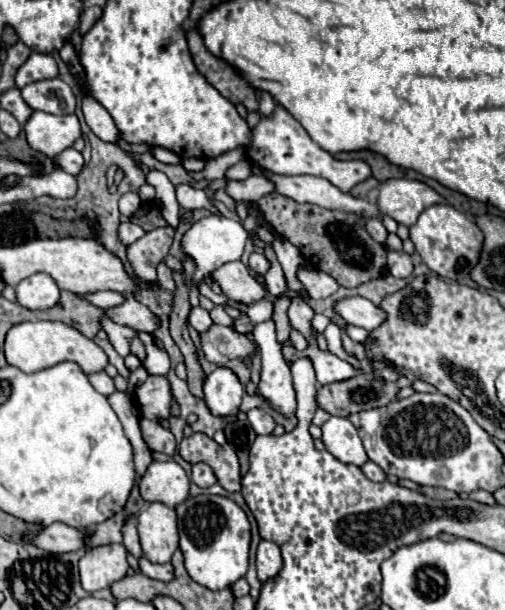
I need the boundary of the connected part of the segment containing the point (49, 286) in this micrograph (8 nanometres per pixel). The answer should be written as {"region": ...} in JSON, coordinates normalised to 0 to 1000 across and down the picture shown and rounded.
{"region":[[[69,449],[34,466],[34,495],[57,508],[97,508],[117,498],[117,469],[101,452]]]}

